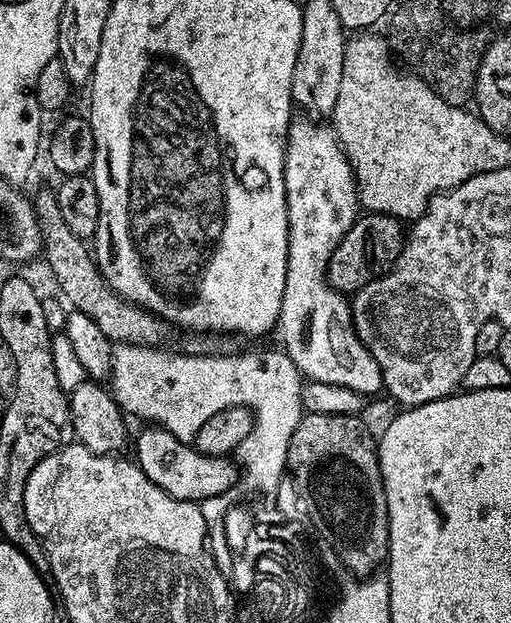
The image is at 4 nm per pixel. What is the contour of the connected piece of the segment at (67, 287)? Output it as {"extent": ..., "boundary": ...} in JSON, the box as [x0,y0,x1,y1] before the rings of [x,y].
{"extent":[32,186,162,346],"boundary":[[[52,186],[41,188],[32,196],[32,205],[42,235],[42,258],[45,259],[62,295],[71,305],[69,307],[78,313],[89,315],[113,343],[149,346],[158,344],[162,322],[154,314],[124,300],[106,286],[90,248],[86,248],[84,240],[66,226],[57,204],[56,190]]]}

